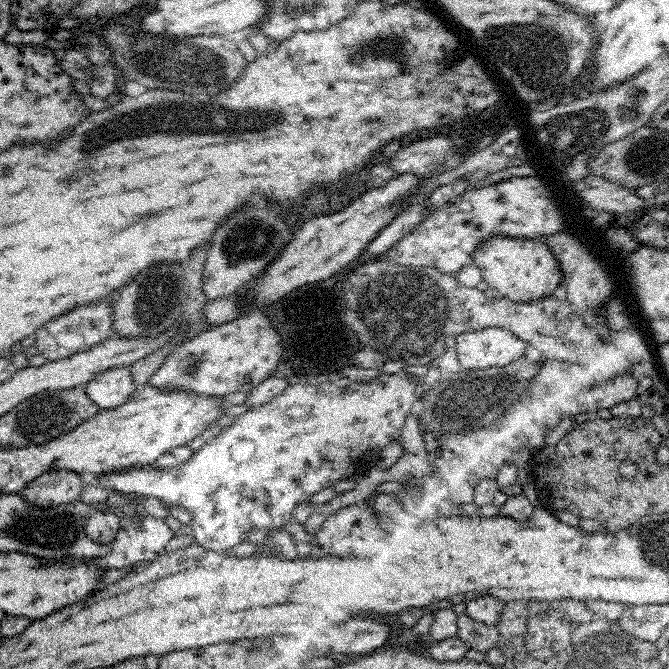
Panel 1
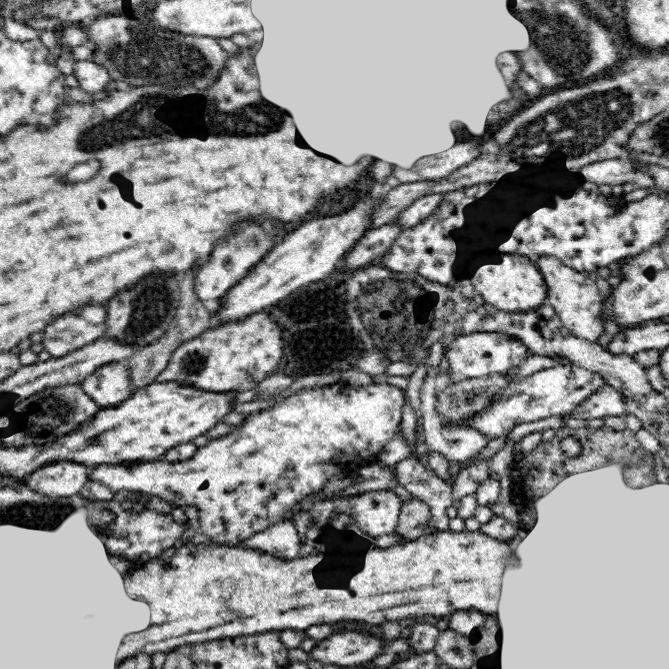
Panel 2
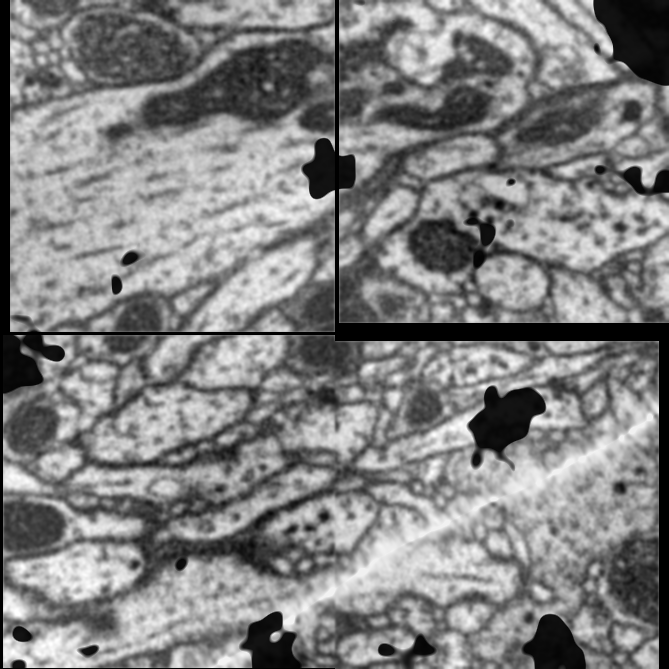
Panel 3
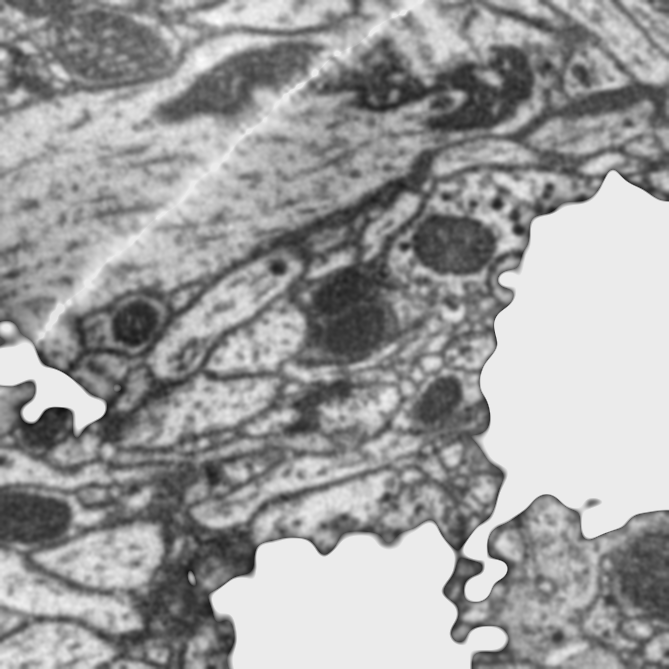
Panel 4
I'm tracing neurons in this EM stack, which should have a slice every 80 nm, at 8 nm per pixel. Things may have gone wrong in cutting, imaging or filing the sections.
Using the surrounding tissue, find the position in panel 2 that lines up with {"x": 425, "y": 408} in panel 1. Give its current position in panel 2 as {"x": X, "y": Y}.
{"x": 420, "y": 410}

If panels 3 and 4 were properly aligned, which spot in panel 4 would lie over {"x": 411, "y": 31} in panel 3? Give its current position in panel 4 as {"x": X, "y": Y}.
{"x": 421, "y": 31}

